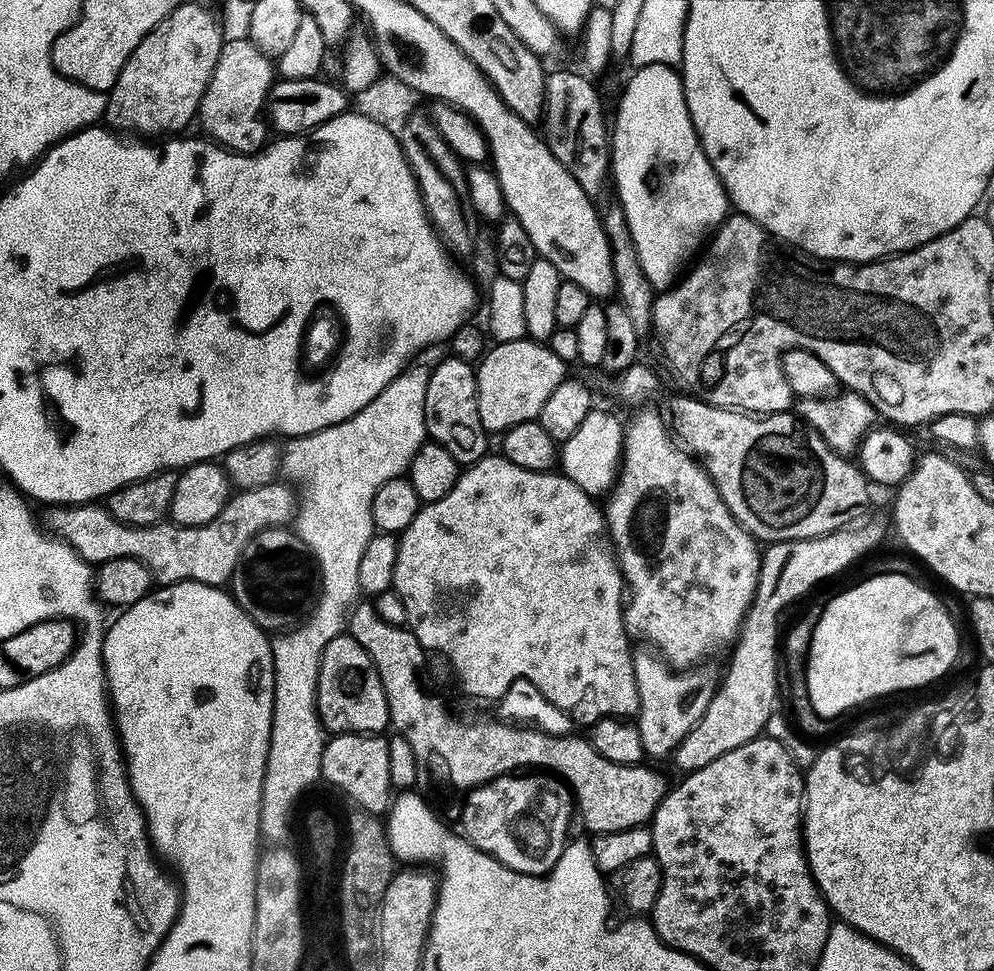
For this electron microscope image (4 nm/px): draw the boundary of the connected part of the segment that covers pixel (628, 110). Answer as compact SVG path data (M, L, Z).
M655 64L645 68L636 68L633 73L633 76L628 80L628 85L624 88L624 93L620 96L620 101L616 104L616 125L613 126L612 124L610 128L610 180L612 184L616 183L614 196L615 199L619 200L622 210L626 214L626 222L630 226L630 234L634 238L636 253L640 255L642 262L642 274L646 274L646 278L652 283L653 289L667 290L677 283L678 274L683 273L693 263L694 257L705 247L706 241L712 233L730 215L730 201L718 174L714 170L714 166L706 158L700 140L696 136L690 118L690 110L686 106L684 81L681 73L670 64Z

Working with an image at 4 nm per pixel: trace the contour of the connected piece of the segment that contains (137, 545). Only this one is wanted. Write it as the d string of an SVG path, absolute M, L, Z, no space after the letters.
M273 482L229 495L222 514L202 526L182 526L171 522L141 528L126 526L111 516L107 507L96 502L49 507L43 523L51 535L63 540L93 566L114 558L134 558L150 569L153 581L160 586L187 580L224 586L235 576L240 555L258 533L287 525L295 517L298 496L287 483L284 484Z

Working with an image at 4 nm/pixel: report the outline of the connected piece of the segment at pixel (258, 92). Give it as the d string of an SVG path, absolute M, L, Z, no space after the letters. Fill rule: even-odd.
M232 38L223 42L211 80L198 107L198 124L213 141L240 155L256 155L268 138L268 124L262 115L268 92L276 80L276 68L271 57L258 50L247 38Z

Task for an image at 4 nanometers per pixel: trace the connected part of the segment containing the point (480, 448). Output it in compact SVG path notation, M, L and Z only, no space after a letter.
M449 355L428 374L424 418L426 432L431 443L440 444L456 460L457 465L477 464L481 458L489 455L489 433L484 431L482 418L478 418L478 398L476 397L476 370L467 360Z

